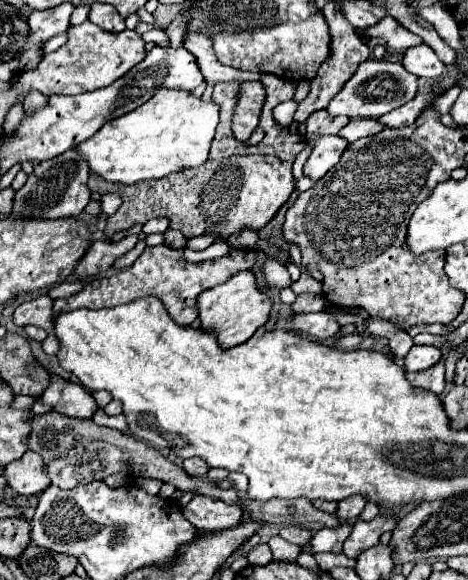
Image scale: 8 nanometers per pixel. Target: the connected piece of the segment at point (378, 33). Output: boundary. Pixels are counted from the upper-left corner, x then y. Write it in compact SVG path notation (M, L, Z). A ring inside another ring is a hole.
M385 16L377 28L373 26L369 30L365 30L365 34L375 40L385 40L385 44L389 44L389 48L395 52L403 52L403 50L423 42L419 36L415 36L409 30L405 30L403 26L399 26L399 22L395 22L395 18L391 18L391 16Z

